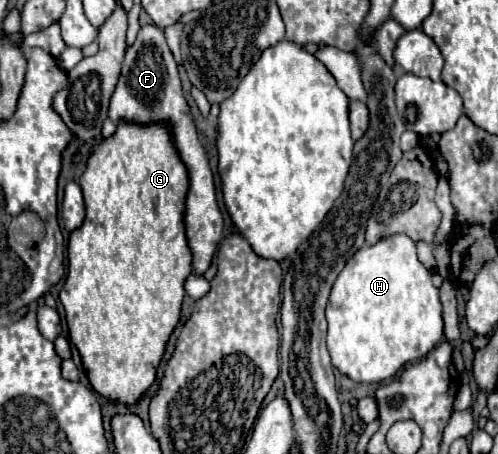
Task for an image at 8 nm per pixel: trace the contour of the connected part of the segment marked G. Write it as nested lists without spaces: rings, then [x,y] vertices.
[[[118,122],[116,134],[106,138],[98,146],[94,146],[94,152],[86,164],[86,172],[80,178],[80,186],[82,186],[84,202],[86,202],[86,222],[78,230],[74,230],[70,234],[70,240],[68,240],[68,276],[66,276],[66,282],[60,290],[60,302],[66,310],[70,340],[80,352],[82,366],[84,366],[84,372],[86,372],[92,388],[104,398],[118,400],[124,406],[134,406],[156,380],[156,372],[158,372],[158,366],[160,366],[162,356],[166,352],[166,344],[168,344],[176,324],[180,322],[182,300],[186,294],[184,282],[186,282],[188,274],[192,272],[192,254],[188,250],[188,242],[184,236],[184,222],[182,222],[184,198],[186,198],[186,190],[188,190],[188,172],[174,150],[172,136],[170,136],[170,130],[166,126],[162,126],[162,124],[138,126],[138,124],[130,124],[130,122]]]

